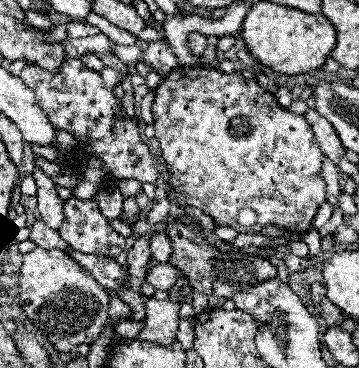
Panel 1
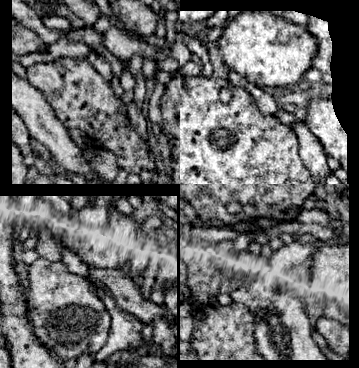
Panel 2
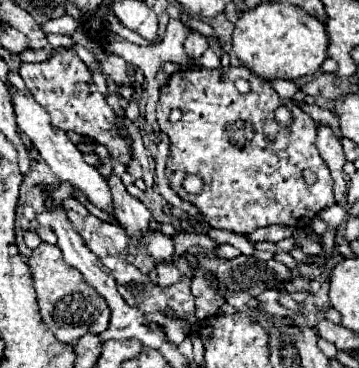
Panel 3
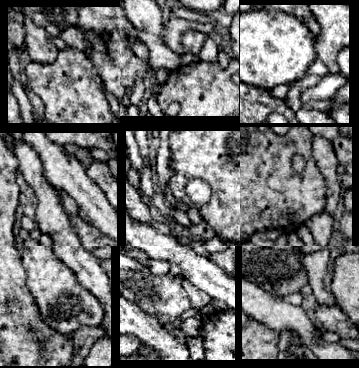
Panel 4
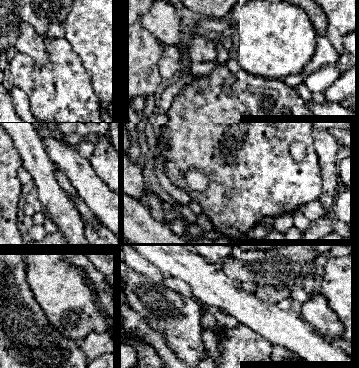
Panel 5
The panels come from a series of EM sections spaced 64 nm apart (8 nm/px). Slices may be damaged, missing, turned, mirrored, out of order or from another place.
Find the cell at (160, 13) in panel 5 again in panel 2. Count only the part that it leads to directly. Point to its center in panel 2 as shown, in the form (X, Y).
(132, 12)

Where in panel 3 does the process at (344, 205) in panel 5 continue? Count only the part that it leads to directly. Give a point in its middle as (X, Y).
(353, 229)

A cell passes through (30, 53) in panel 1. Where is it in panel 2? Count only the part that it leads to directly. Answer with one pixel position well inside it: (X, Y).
(20, 40)

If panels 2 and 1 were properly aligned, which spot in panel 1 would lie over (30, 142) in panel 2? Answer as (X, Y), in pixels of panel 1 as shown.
(23, 144)

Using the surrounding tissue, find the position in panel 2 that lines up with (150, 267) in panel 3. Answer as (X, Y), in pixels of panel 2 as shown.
(152, 280)

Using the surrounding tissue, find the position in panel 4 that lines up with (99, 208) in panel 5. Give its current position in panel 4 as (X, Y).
(97, 220)

